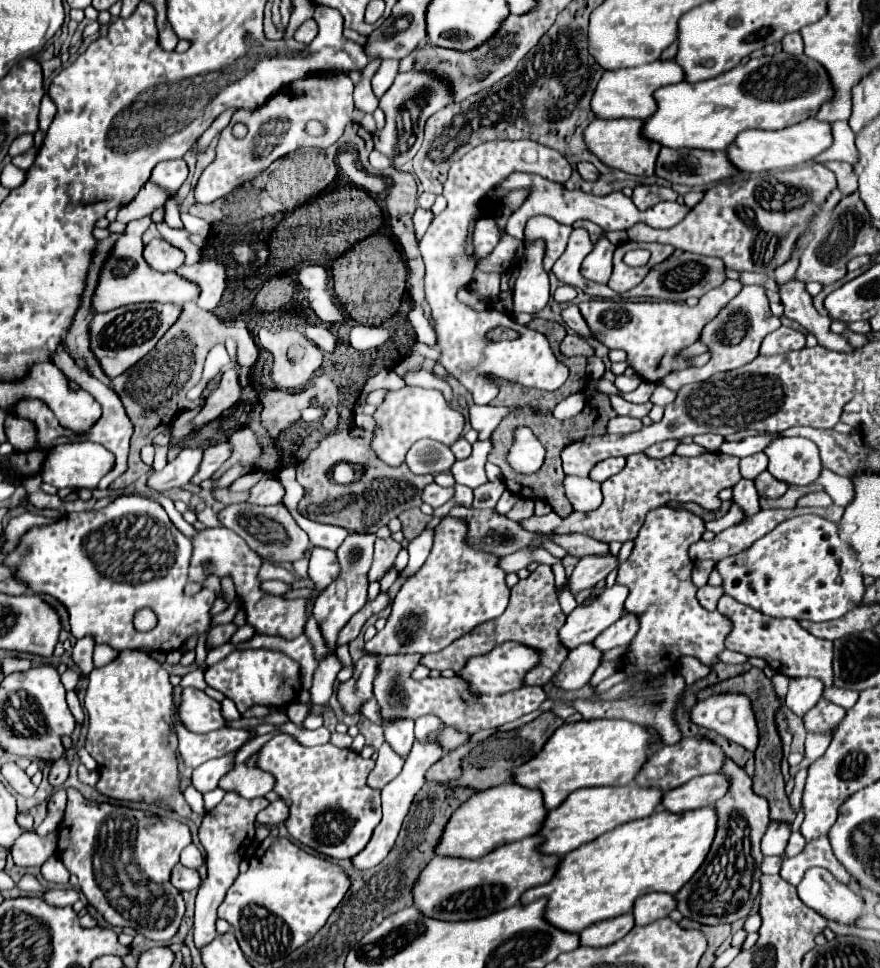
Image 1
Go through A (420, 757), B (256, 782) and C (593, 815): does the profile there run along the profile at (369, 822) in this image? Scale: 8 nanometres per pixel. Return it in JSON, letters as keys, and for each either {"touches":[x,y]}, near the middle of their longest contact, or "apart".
{"A":{"touches":[375,827]},"B":{"touches":[269,774]},"C":"apart"}

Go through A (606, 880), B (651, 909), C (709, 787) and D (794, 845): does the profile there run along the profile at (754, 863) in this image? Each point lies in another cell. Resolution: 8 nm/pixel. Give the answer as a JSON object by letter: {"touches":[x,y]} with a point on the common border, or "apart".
{"A":{"touches":[706,854]},"B":{"touches":[677,901]},"C":{"touches":[729,785]},"D":"apart"}

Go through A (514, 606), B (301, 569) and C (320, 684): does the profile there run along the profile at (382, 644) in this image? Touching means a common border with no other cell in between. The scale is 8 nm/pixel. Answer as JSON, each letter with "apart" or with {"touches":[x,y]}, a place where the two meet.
{"A":{"touches":[472,628]},"B":"apart","C":"apart"}

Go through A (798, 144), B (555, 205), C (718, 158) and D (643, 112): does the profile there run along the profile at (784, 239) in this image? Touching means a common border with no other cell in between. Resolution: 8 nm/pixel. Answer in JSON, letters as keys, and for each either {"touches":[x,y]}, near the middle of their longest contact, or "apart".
{"A":{"touches":[766,170]},"B":{"touches":[633,225]},"C":{"touches":[715,183]},"D":"apart"}

